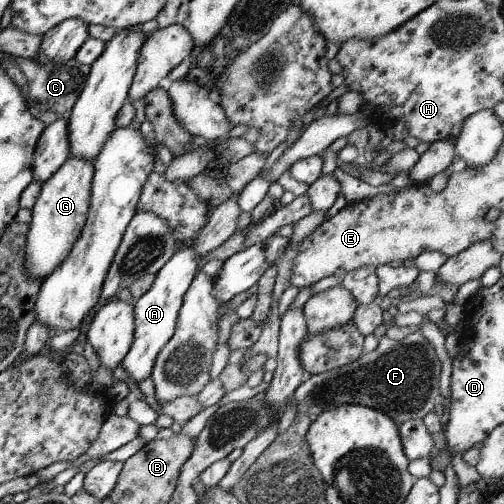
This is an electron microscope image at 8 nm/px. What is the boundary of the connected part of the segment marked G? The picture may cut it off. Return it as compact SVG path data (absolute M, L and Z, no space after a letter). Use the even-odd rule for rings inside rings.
M68 157L55 173L40 184L40 190L31 210L28 224L24 265L30 279L40 277L42 282L66 257L79 237L90 202L94 167L86 159Z

